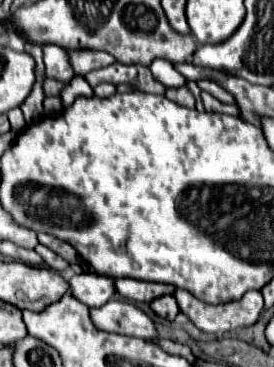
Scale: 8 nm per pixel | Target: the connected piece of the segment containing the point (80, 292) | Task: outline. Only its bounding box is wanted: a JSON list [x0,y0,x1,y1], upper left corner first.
[70,272,116,308]

